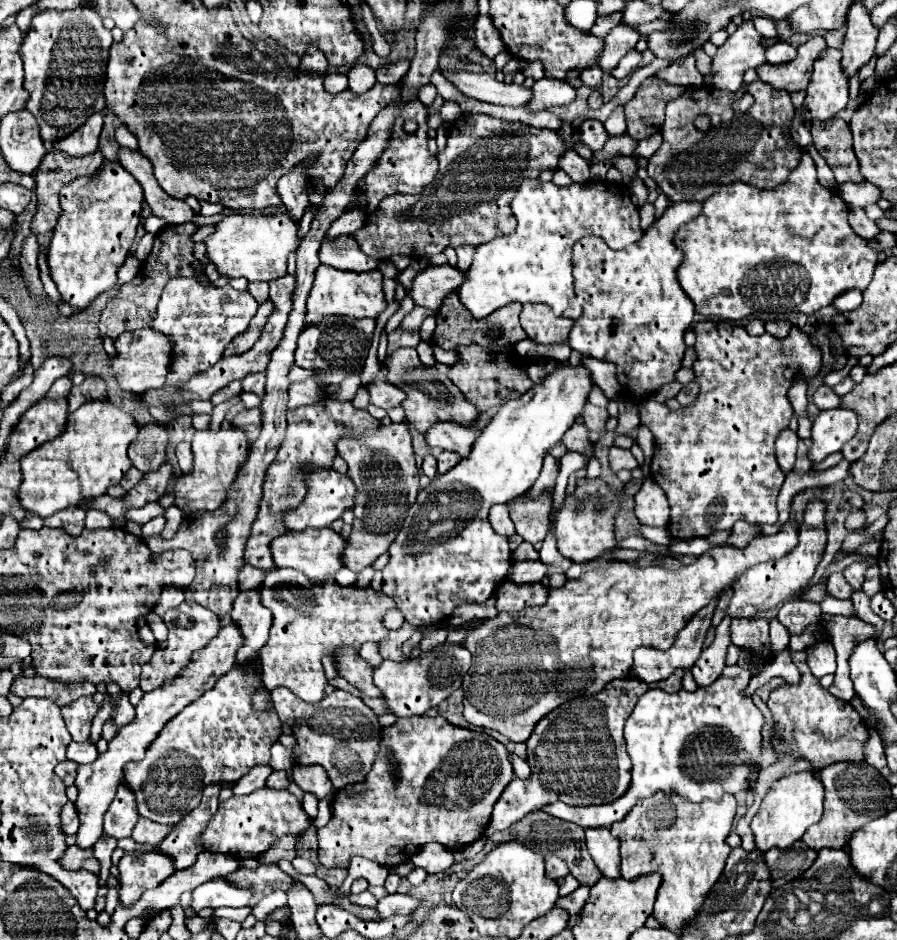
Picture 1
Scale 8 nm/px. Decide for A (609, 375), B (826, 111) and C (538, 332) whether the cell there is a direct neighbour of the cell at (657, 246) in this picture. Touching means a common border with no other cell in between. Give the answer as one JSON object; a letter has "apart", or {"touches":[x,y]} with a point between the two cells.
{"A":{"touches":[615,370]},"B":"apart","C":{"touches":[569,331]}}

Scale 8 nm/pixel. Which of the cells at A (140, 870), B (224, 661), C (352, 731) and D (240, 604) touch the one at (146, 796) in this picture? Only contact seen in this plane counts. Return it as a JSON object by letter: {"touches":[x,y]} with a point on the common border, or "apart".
{"A":"apart","B":{"touches":[169,720]},"C":{"touches":[277,714]},"D":{"touches":[246,662]}}

